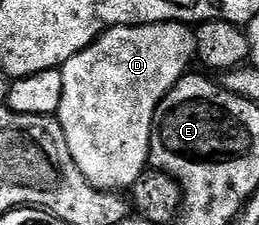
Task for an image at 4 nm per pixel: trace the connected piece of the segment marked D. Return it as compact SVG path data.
M151 23L137 27L111 27L82 53L74 53L62 68L64 96L58 112L60 130L70 145L70 157L82 169L82 177L103 191L127 192L149 166L152 122L158 105L173 85L189 74L192 58L198 55L195 30L187 23Z

